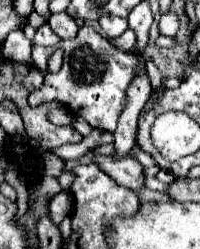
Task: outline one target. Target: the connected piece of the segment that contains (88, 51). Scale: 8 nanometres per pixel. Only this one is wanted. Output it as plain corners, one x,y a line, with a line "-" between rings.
82,26
76,38
64,40
62,50
64,64
60,72
46,72
44,62
38,64
44,72
44,82
40,88
30,92
28,104
32,108
38,108
42,104
60,102
64,108
70,110
72,116
84,118
92,128
114,132
122,104
126,104
126,84
130,84
134,76
134,56
130,56
130,52
116,50
104,36
100,36
90,26

